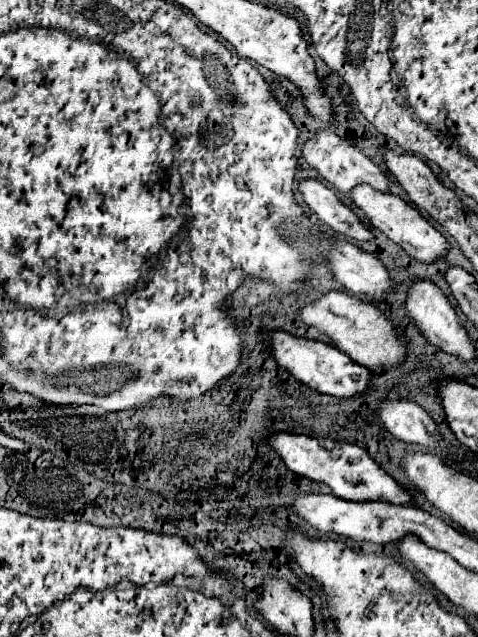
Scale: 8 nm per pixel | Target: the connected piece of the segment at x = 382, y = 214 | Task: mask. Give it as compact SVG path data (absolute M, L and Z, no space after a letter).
M357 186L351 192L351 198L359 210L363 210L373 224L373 228L381 230L387 238L391 238L395 244L399 244L413 260L417 262L437 262L449 254L449 242L441 232L437 232L421 214L417 208L409 206L405 200L401 200L395 194L381 194L375 192L371 186Z

